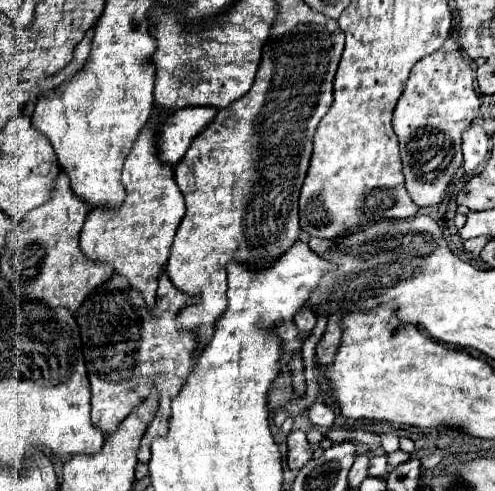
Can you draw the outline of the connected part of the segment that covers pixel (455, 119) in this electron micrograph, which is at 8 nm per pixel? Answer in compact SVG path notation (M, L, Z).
M448 38L442 48L416 62L392 120L400 140L406 188L416 204L434 206L446 196L454 174L462 166L462 134L474 124L478 108L472 68L454 38Z

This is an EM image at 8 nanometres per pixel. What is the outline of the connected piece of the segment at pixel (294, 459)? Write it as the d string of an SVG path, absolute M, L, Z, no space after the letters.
M292 430L288 434L288 468L302 470L304 464L312 460L312 446L302 430Z

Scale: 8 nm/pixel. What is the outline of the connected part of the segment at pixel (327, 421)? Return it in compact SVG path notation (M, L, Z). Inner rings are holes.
M316 402L314 406L310 406L308 416L312 424L322 426L322 428L330 428L334 424L334 410L322 402Z

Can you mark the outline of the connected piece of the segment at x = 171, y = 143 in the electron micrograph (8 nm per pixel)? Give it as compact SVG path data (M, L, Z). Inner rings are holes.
M196 106L196 108L182 108L170 114L170 118L160 128L158 136L158 150L160 160L168 162L170 166L176 166L182 156L186 154L190 142L208 126L214 116L216 108L208 106Z

